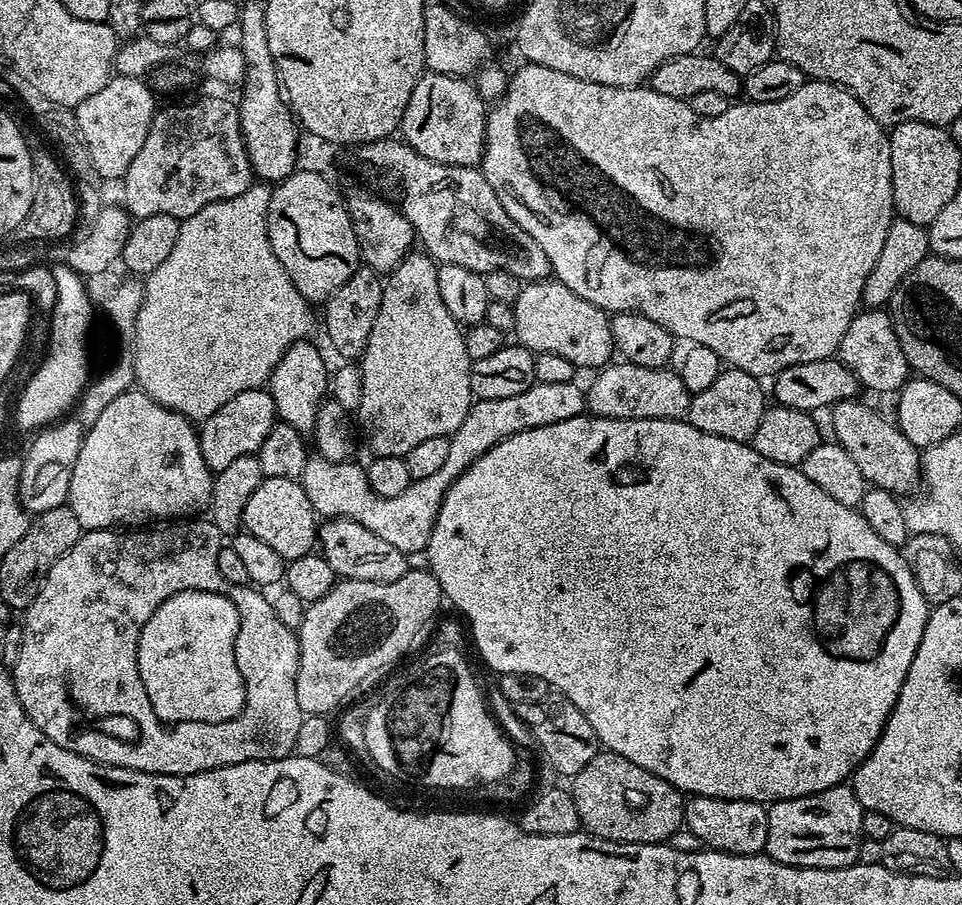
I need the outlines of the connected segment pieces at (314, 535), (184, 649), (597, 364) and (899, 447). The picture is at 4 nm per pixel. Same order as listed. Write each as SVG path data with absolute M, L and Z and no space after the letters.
M264 477L264 481L250 494L244 511L243 527L254 538L267 542L287 562L302 558L318 544L318 514L306 498L306 490L300 480Z
M175 592L142 626L136 661L144 697L156 718L169 726L182 722L226 722L244 708L244 683L234 654L240 615L219 592Z
M549 278L525 283L514 307L514 336L521 348L529 348L533 354L559 354L561 358L574 362L578 370L599 370L613 359L609 313L586 302L586 298L578 298L578 294L574 294L574 290L567 288L561 280Z
M860 398L850 400L839 400L833 404L830 409L832 415L832 432L834 440L840 444L842 449L854 460L864 478L869 485L884 488L887 492L894 492L897 496L907 497L907 492L912 492L921 487L922 484L922 452L921 449L915 448L910 442L910 438L906 438L906 434L902 434L902 430L897 428L891 419L888 420L880 412L875 412L868 404L863 404Z

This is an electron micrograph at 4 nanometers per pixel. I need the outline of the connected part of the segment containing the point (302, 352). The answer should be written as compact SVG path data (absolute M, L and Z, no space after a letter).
M302 339L292 344L286 354L282 354L278 366L274 366L266 385L266 391L274 398L277 417L305 434L313 431L316 412L325 401L326 389L330 384L330 367L324 361L323 354L308 343L307 339Z

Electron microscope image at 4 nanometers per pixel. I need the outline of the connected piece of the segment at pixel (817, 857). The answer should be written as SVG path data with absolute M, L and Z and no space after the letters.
M847 783L810 794L802 798L778 800L768 808L770 830L766 830L764 852L771 860L795 868L845 868L858 861L860 841L865 839L862 830L862 818L866 809L858 802L854 790Z

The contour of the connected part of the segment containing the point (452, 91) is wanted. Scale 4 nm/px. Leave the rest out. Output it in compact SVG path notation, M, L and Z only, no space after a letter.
M425 71L406 102L399 131L404 143L419 156L439 164L476 166L484 158L487 121L486 105L471 79Z

